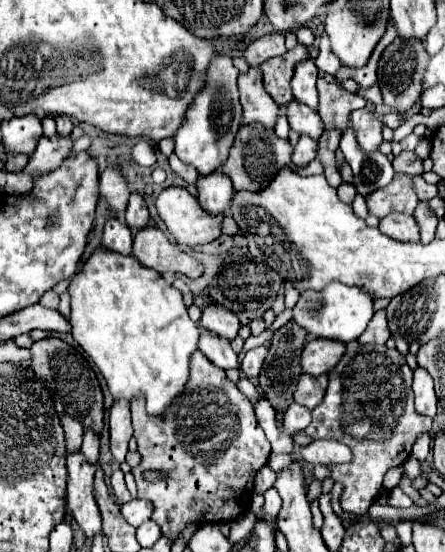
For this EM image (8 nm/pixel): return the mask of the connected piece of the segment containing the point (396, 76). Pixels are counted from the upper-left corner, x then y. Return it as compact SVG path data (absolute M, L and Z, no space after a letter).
M395 39L381 55L379 59L379 69L377 69L377 79L379 87L383 93L383 103L391 107L397 113L403 113L413 107L413 103L421 97L421 77L425 71L425 65L429 61L429 55L425 53L425 47L421 41L403 41Z

